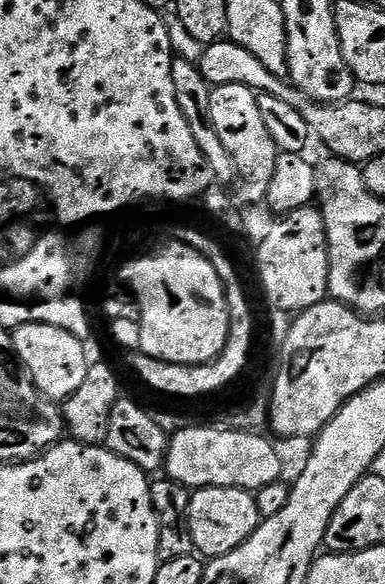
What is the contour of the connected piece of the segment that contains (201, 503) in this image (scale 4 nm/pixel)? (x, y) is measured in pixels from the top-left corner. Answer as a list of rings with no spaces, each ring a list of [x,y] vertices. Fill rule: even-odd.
[[[200,488],[191,495],[188,526],[192,530],[195,549],[203,557],[223,556],[236,550],[258,529],[259,523],[255,493],[244,488]]]

